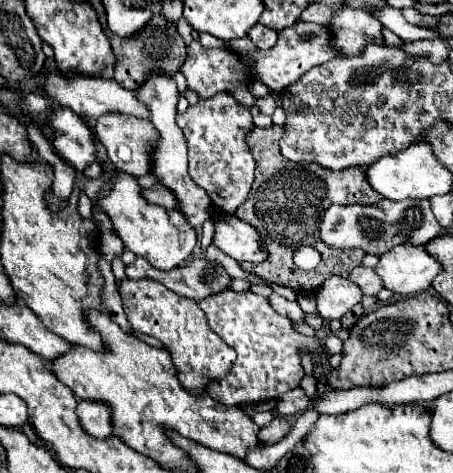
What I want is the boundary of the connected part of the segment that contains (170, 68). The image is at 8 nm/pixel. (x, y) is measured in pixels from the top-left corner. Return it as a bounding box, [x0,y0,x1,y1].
[110,16,186,90]

